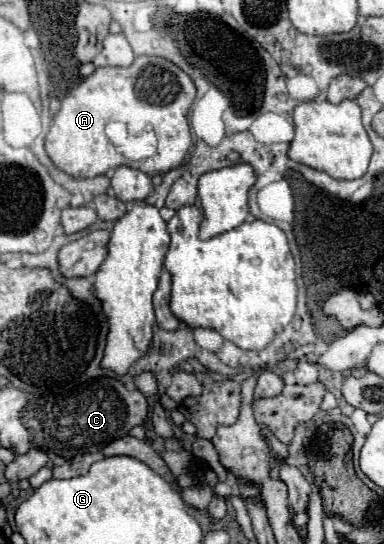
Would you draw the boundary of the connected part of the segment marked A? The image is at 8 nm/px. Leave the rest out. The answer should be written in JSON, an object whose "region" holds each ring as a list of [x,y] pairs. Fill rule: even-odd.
{"region":[[[137,56],[129,68],[97,68],[89,78],[85,78],[63,98],[61,108],[55,114],[53,126],[47,134],[45,150],[59,170],[75,178],[95,178],[99,174],[105,174],[109,168],[117,168],[121,164],[139,168],[149,176],[157,172],[169,172],[183,164],[185,154],[191,148],[187,112],[193,104],[193,98],[195,84],[189,78],[189,74],[185,74],[177,64],[159,56]],[[113,124],[125,126],[125,142],[131,142],[131,146],[141,144],[141,152],[133,152],[121,146],[121,142],[111,134]]]}

